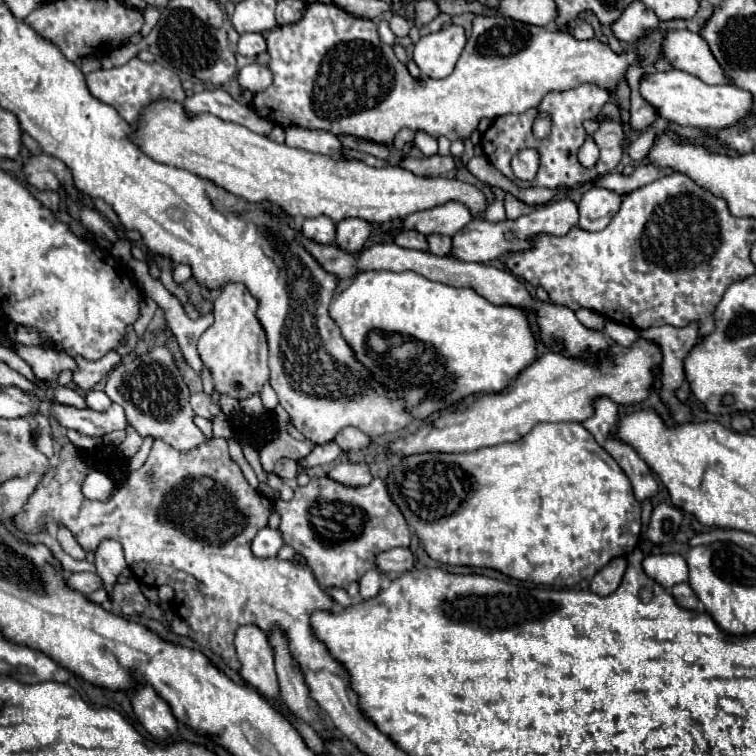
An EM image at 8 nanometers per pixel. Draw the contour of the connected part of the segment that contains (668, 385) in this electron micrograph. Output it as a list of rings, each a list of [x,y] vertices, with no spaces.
[[[689,323],[687,327],[655,327],[641,331],[645,339],[655,343],[663,353],[663,389],[661,397],[665,403],[671,405],[673,417],[677,423],[691,421],[691,411],[687,405],[679,403],[675,397],[675,389],[683,385],[685,373],[683,373],[683,357],[689,353],[689,349],[699,341],[699,323]]]

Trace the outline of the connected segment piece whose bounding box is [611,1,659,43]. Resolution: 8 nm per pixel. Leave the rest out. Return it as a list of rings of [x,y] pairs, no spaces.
[[[641,1],[631,3],[631,7],[627,7],[627,11],[623,11],[623,15],[611,25],[621,43],[633,43],[643,31],[651,31],[651,27],[659,27],[659,19]]]

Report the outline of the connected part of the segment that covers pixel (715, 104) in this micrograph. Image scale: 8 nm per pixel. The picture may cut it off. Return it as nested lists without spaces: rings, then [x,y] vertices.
[[[685,71],[653,73],[641,81],[641,95],[657,109],[659,117],[665,117],[679,125],[701,129],[727,129],[753,115],[753,95],[735,85],[707,85],[701,79]]]

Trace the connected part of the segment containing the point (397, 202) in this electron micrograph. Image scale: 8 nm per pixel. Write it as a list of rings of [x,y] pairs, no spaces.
[[[157,101],[157,103],[151,103],[149,107],[145,107],[145,111],[139,119],[139,125],[135,127],[133,141],[139,145],[139,149],[143,153],[147,153],[151,159],[155,159],[159,163],[187,169],[187,171],[203,177],[203,179],[217,183],[219,187],[231,191],[233,195],[245,197],[247,201],[273,203],[273,205],[281,207],[283,211],[287,211],[295,219],[325,215],[333,223],[339,223],[347,217],[359,217],[359,219],[365,219],[369,223],[387,223],[393,219],[403,219],[415,211],[443,205],[447,201],[459,201],[459,203],[467,205],[473,217],[483,217],[483,213],[487,209],[485,195],[475,185],[463,183],[459,179],[447,179],[447,177],[431,177],[429,179],[429,177],[415,175],[403,167],[391,167],[391,165],[377,169],[377,167],[365,165],[359,159],[335,161],[327,155],[309,153],[303,149],[287,147],[283,143],[275,143],[269,137],[257,135],[243,125],[235,125],[235,123],[223,121],[223,119],[213,117],[213,115],[195,115],[189,119],[185,115],[183,105],[175,103],[175,101]]]

